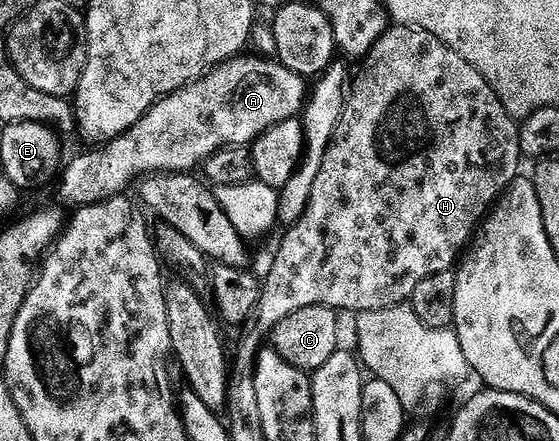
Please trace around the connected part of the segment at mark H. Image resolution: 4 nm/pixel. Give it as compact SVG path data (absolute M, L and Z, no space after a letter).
M400 25L390 26L380 40L370 49L367 58L364 60L365 72L361 75L361 84L357 88L348 92L345 100L345 112L341 114L341 124L337 127L336 133L333 135L333 141L329 144L329 148L325 151L325 156L321 162L319 169L319 177L315 177L315 185L311 189L311 201L307 205L307 209L303 213L303 217L295 226L288 228L281 239L281 244L277 247L277 252L273 255L273 264L269 267L265 279L263 275L263 284L261 286L261 296L257 302L257 310L255 318L252 320L250 331L245 331L243 338L249 343L263 343L273 334L273 330L283 322L287 317L291 317L291 313L295 313L299 309L307 309L308 307L331 307L338 313L344 311L353 311L352 313L360 313L362 311L374 311L375 309L391 309L392 307L400 307L410 302L417 294L417 287L423 281L432 279L434 275L443 273L444 271L453 271L458 266L459 260L466 254L467 248L470 246L471 240L474 238L475 232L478 230L479 224L488 216L491 208L496 204L497 200L504 195L506 189L515 182L522 174L521 163L523 164L523 156L521 154L521 129L515 116L505 108L505 102L501 100L497 90L485 79L481 69L475 65L471 65L467 61L463 61L463 57L459 57L459 53L455 53L455 49L451 49L443 41L439 41L439 37L435 37L426 31L419 31L415 27L402 27Z

